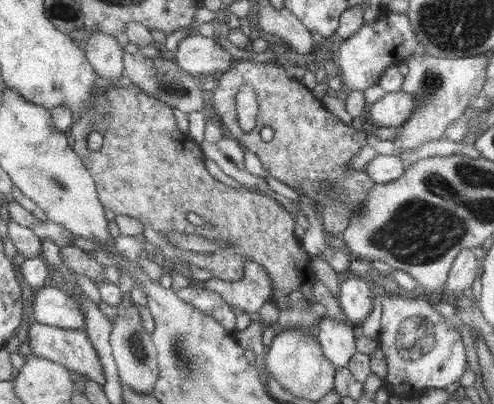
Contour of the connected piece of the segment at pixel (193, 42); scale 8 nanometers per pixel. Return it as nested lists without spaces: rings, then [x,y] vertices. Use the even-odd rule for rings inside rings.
[[[199,33],[189,34],[179,41],[178,49],[176,50],[176,58],[174,60],[187,74],[196,76],[200,80],[215,72],[223,73],[229,70],[236,61],[228,50],[219,46],[218,43],[215,43],[214,37],[200,35]]]

